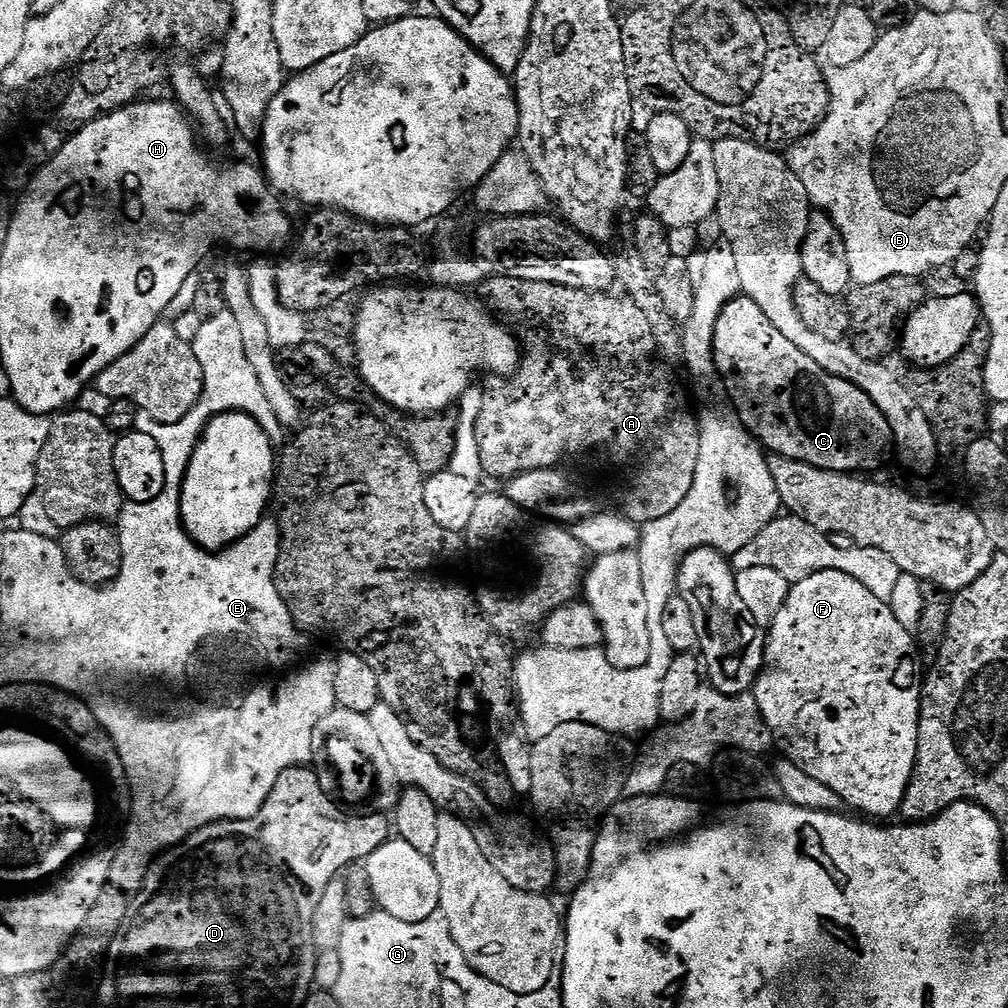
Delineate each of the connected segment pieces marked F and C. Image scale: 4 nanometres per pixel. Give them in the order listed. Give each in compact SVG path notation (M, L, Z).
M838 570L815 572L810 574L810 578L795 581L788 589L788 597L782 610L778 610L778 618L774 618L772 627L766 632L764 669L756 680L754 693L758 710L772 732L775 747L784 751L781 752L783 759L797 764L810 778L822 782L822 786L830 786L830 790L834 790L834 794L838 794L838 798L842 798L849 809L857 808L858 811L865 812L860 814L868 818L895 817L899 813L900 803L904 801L916 765L922 695L922 668L920 672L916 652L918 653L918 641L915 635L908 632L906 626L898 622L898 618L894 618L891 603L882 598L874 598L874 594L870 594L870 590L866 590L866 586L858 582L858 578L850 578L850 574L842 574Z
M737 296L728 303L726 310L722 310L718 326L714 330L712 349L723 387L727 391L729 388L736 399L735 411L748 431L769 453L809 464L823 472L856 474L863 464L868 468L874 467L883 458L888 444L890 448L893 443L886 418L878 410L878 406L870 402L868 395L858 390L858 386L826 374L826 370L822 370L818 362L802 354L802 350L798 350L798 346L793 346L788 339L782 338L782 334L778 334L778 330L770 326L766 314L762 314L762 310L758 310L758 306L754 306L748 296Z

